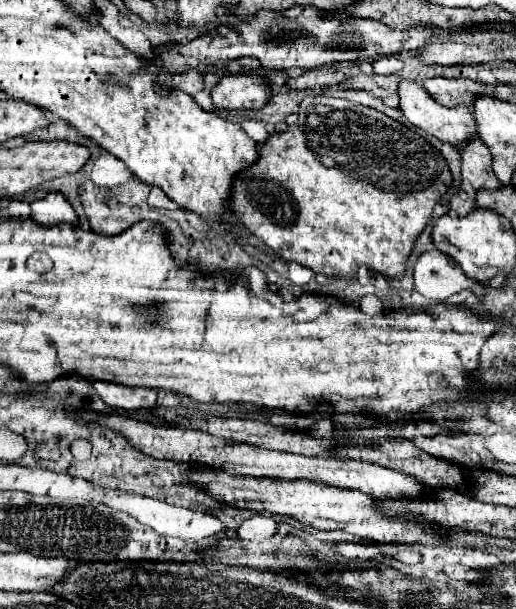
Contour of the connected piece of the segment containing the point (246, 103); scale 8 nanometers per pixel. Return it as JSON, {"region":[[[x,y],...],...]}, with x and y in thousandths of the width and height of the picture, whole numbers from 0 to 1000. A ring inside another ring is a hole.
{"region":[[[436,123],[409,146],[413,179],[506,179],[521,163],[521,143],[498,123]]]}

